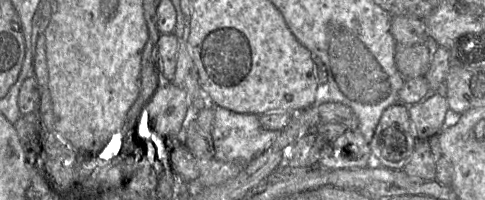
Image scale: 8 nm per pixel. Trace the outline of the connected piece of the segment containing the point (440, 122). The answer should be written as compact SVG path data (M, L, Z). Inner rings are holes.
M436 91L408 106L408 111L418 140L438 134L445 126L456 123L460 116L449 110L446 97Z

